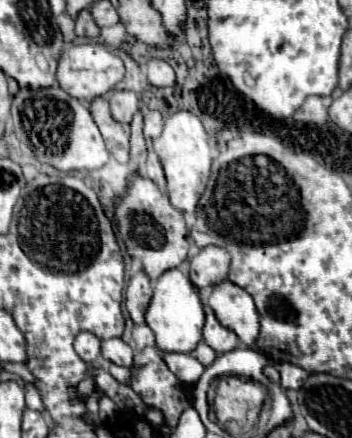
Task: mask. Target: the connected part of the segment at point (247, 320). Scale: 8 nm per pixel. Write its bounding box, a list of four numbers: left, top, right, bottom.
[210,280,260,348]

